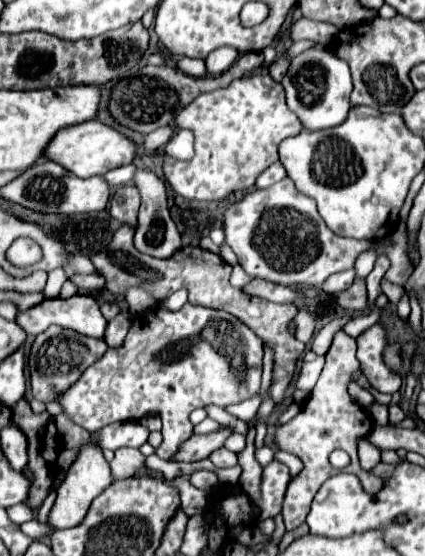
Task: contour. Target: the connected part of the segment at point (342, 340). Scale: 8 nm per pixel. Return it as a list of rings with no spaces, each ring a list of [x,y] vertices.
[[[338,331],[332,341],[332,347],[326,353],[326,365],[320,373],[320,379],[318,379],[316,387],[312,389],[312,395],[306,401],[304,409],[276,431],[274,441],[276,441],[278,449],[294,453],[304,461],[302,473],[290,481],[290,487],[288,487],[286,499],[284,499],[282,515],[284,515],[284,523],[286,523],[288,531],[294,531],[296,527],[300,527],[306,521],[306,515],[310,513],[310,503],[312,503],[314,495],[318,493],[318,489],[322,487],[322,483],[340,473],[340,469],[334,469],[328,461],[328,455],[334,449],[342,449],[350,455],[350,465],[344,467],[342,471],[358,475],[362,489],[366,493],[376,493],[382,487],[380,477],[376,477],[374,473],[364,471],[360,467],[358,453],[356,453],[356,441],[360,437],[366,437],[372,429],[370,415],[346,393],[346,383],[350,381],[352,371],[356,371],[358,367],[360,367],[360,363],[356,359],[356,341],[350,335],[346,335],[344,331]]]

